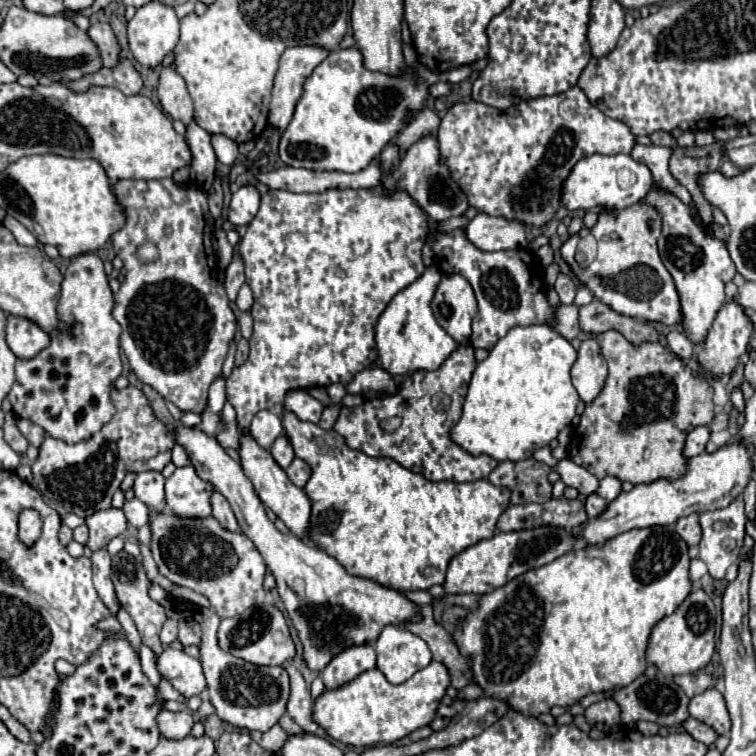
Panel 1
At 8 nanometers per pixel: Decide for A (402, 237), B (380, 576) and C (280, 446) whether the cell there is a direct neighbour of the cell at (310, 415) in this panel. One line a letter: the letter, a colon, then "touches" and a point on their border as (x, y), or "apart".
A: touches (287, 393)
B: touches (299, 418)
C: apart

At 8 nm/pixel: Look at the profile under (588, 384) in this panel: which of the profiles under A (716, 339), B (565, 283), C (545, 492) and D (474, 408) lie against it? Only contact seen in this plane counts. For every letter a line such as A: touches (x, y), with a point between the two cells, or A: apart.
A: apart
B: apart
C: apart
D: touches (570, 375)

